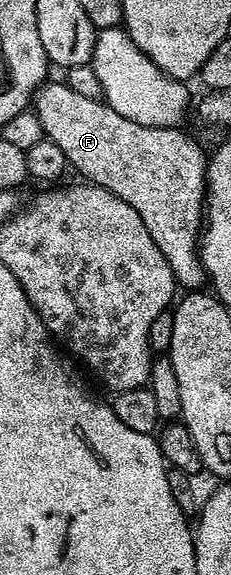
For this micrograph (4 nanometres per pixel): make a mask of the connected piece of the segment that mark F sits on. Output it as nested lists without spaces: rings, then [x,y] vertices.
[[[45,81],[34,95],[34,109],[44,129],[44,136],[54,140],[62,152],[66,152],[69,167],[80,174],[85,174],[87,181],[93,186],[101,186],[114,192],[138,216],[142,216],[142,224],[146,224],[146,232],[150,232],[150,240],[158,244],[158,252],[166,256],[166,264],[174,272],[177,283],[185,291],[196,292],[205,285],[204,265],[200,262],[198,239],[202,233],[202,215],[206,205],[206,187],[208,184],[208,158],[206,150],[199,146],[180,128],[167,126],[147,126],[134,120],[126,120],[126,116],[118,116],[114,108],[100,98],[78,96],[63,81]]]

